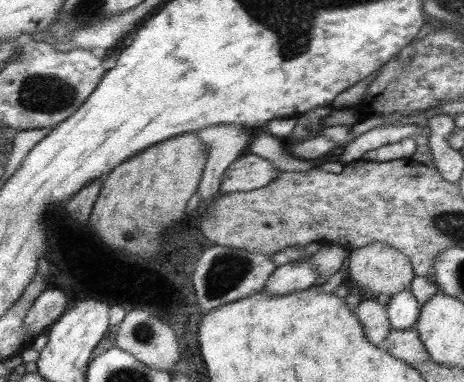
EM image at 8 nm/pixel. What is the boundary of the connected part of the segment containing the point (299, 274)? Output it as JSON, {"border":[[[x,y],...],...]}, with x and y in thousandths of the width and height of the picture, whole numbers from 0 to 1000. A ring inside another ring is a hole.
{"border":[[[662,675],[659,686],[640,694],[621,688],[595,699],[563,762],[578,772],[616,772],[664,757],[683,738],[690,738],[688,720]]]}

